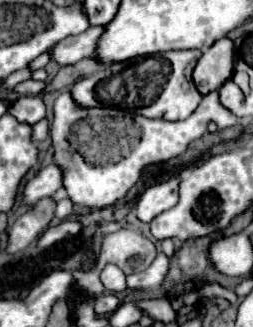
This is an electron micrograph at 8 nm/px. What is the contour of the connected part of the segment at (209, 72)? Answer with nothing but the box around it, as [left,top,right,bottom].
[193,38,233,96]

